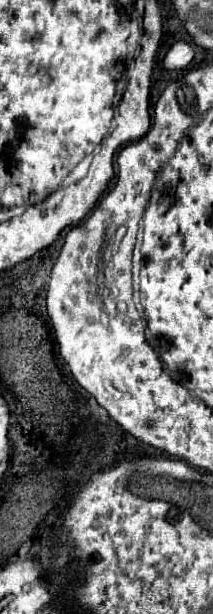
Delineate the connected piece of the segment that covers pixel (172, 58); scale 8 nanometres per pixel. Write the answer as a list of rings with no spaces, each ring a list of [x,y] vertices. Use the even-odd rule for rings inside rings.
[[[178,41],[170,47],[170,51],[166,53],[166,57],[162,59],[162,65],[166,71],[176,71],[176,69],[184,69],[194,57],[194,49],[188,41]]]

